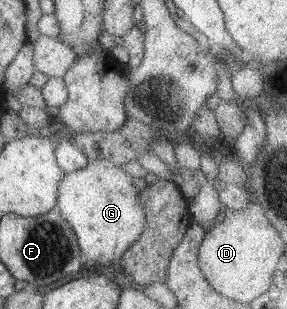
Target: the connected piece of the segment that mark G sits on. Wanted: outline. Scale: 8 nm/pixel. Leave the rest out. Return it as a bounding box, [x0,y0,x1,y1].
[56,160,145,264]

